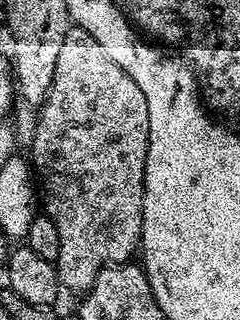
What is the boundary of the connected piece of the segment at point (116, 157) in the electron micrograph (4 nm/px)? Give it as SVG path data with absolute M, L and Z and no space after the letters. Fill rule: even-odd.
M71 25L60 56L56 56L56 72L50 90L37 114L29 157L35 171L46 170L46 175L40 178L40 194L43 199L46 197L44 214L54 222L59 233L58 281L63 291L85 292L105 266L131 261L142 240L148 100L144 100L144 92L140 92L136 80L104 52L104 47L91 34Z

